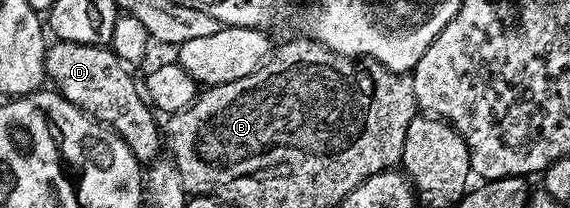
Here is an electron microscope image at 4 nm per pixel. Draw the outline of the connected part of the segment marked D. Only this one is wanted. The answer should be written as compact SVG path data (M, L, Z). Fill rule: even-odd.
M51 41L46 48L46 78L52 83L53 89L62 97L66 98L76 108L80 108L89 118L95 118L97 122L106 126L136 156L140 164L150 164L159 157L164 146L164 136L160 131L160 122L157 122L155 111L149 101L144 97L143 91L134 83L134 78L121 60L114 55L114 51L104 46L93 46L92 44L76 44L75 42Z

